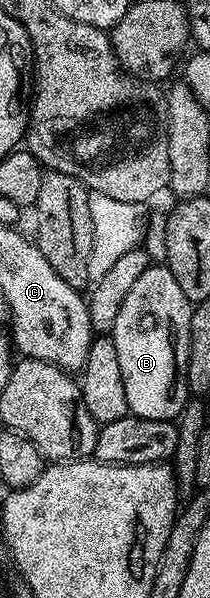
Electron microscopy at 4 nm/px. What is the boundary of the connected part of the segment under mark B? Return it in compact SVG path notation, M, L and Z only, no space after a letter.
M152 264L133 283L125 304L117 314L117 323L109 336L115 340L121 379L125 379L128 410L141 419L175 421L189 400L187 360L191 342L193 302L173 279L166 264Z

